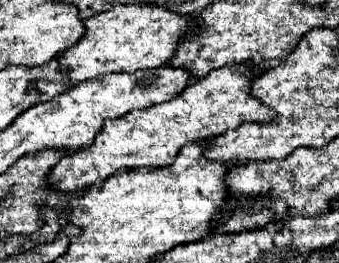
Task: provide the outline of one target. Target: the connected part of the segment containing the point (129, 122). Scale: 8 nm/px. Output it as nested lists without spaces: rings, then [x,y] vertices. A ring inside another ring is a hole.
[[[252,63],[224,65],[216,71],[210,71],[208,77],[196,79],[172,101],[148,109],[134,109],[120,119],[106,119],[102,131],[96,135],[90,147],[74,151],[54,165],[48,183],[64,193],[82,191],[98,181],[108,179],[120,169],[132,171],[166,167],[176,159],[178,151],[188,141],[222,135],[228,129],[236,129],[244,121],[264,123],[276,119],[276,111],[268,109],[266,103],[250,93],[254,79],[256,75]]]

